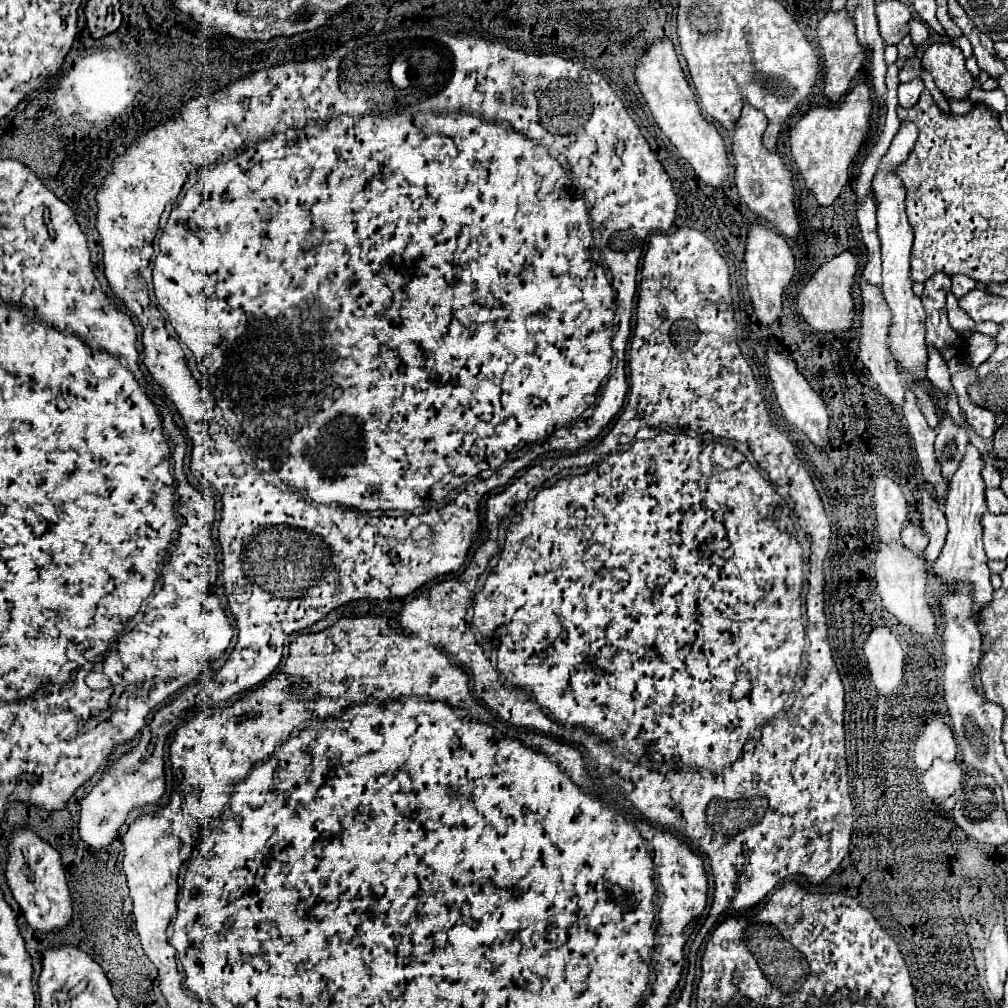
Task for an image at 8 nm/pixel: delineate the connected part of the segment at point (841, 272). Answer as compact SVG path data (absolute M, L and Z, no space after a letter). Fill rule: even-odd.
M843 252L833 260L819 266L813 278L799 290L797 306L809 326L819 332L835 332L851 328L853 318L853 298L851 298L851 282L857 272L857 258L851 252Z

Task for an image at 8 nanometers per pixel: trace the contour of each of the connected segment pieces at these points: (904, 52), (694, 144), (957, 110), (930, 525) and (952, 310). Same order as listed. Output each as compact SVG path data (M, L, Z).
M905 36L899 44L897 44L897 50L899 50L899 56L897 56L897 66L899 66L899 70L905 66L905 62L911 58L911 54L913 54L913 44L911 44L911 38L909 36Z
M655 40L637 58L635 82L653 114L655 124L671 140L671 144L679 150L679 154L693 166L697 176L711 186L723 184L729 174L729 160L727 160L723 138L719 136L717 128L701 116L695 94L689 88L689 82L679 66L671 40Z
M947 98L947 102L949 102L949 108L951 108L951 112L953 114L967 114L967 110L973 106L973 102L971 100L953 100L953 98Z
M926 489L922 490L920 497L921 526L929 538L923 558L927 564L933 564L937 560L937 556L943 548L945 536L947 536L947 522L943 522L943 512L941 512L939 504L933 498L929 498Z
M949 292L947 295L946 310L949 323L956 331L971 331L975 326L975 322L967 315L967 313L959 309L958 299L952 292Z

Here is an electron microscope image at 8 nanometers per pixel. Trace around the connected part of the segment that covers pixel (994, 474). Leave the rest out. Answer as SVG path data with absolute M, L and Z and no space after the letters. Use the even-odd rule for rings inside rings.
M985 464L981 470L981 476L983 476L987 488L999 488L999 470L995 470L995 466Z

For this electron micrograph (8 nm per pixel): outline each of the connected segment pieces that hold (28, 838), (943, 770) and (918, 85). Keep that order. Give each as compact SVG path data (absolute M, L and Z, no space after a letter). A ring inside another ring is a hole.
M15 830L13 840L9 844L9 864L5 876L9 880L13 898L21 906L21 912L25 914L25 920L33 930L49 934L67 928L67 924L71 922L73 908L67 880L59 862L59 852L55 848L51 848L31 830Z
M939 759L935 760L931 768L922 776L922 783L927 795L943 801L955 792L962 790L962 780L963 770L956 761L945 762Z
M913 78L911 82L899 84L899 106L903 108L913 108L919 100L919 94L923 92L923 82L921 78Z

